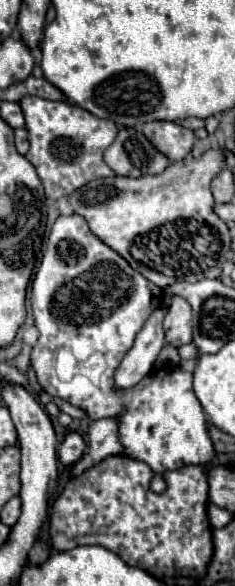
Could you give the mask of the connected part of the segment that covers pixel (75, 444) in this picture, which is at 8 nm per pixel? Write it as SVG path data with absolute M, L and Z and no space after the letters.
M70 432L66 436L66 440L62 442L60 450L58 450L58 460L64 466L70 466L70 464L74 464L74 462L78 462L82 458L84 450L86 450L86 442L82 440L82 436L76 434L76 432Z

